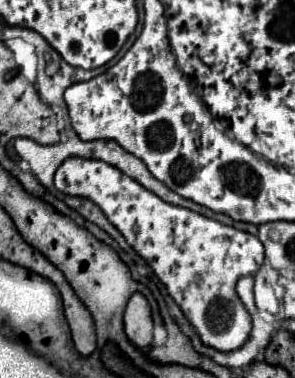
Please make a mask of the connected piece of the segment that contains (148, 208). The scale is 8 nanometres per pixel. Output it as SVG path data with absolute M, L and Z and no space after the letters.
M66 159L56 171L54 185L58 191L62 191L66 195L78 195L78 197L90 199L92 203L96 203L104 211L108 221L126 237L126 241L132 245L132 249L142 259L148 261L148 265L154 269L154 273L166 285L168 293L180 305L186 319L198 331L200 339L206 345L210 345L218 351L234 351L246 343L250 329L252 329L252 323L250 323L250 315L248 315L246 307L242 305L242 301L238 299L238 295L234 291L234 283L242 275L254 275L264 261L264 247L254 235L250 235L246 231L232 229L228 225L222 225L214 219L208 219L200 213L194 213L190 209L174 207L174 205L162 201L160 197L156 197L152 191L144 189L132 177L118 173L118 169L110 167L104 161Z

